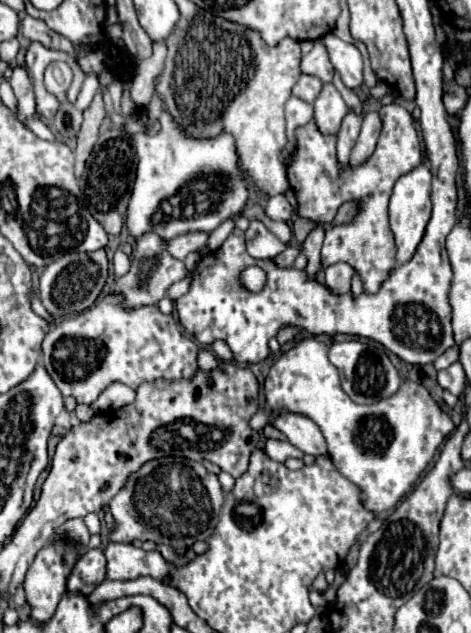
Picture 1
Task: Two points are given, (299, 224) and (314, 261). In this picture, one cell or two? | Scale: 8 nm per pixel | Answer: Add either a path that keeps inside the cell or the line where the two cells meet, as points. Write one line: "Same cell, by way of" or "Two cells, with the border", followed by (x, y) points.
Two cells, with the border (302, 245), (304, 243), (304, 240), (308, 237), (308, 234), (317, 226), (317, 224)

